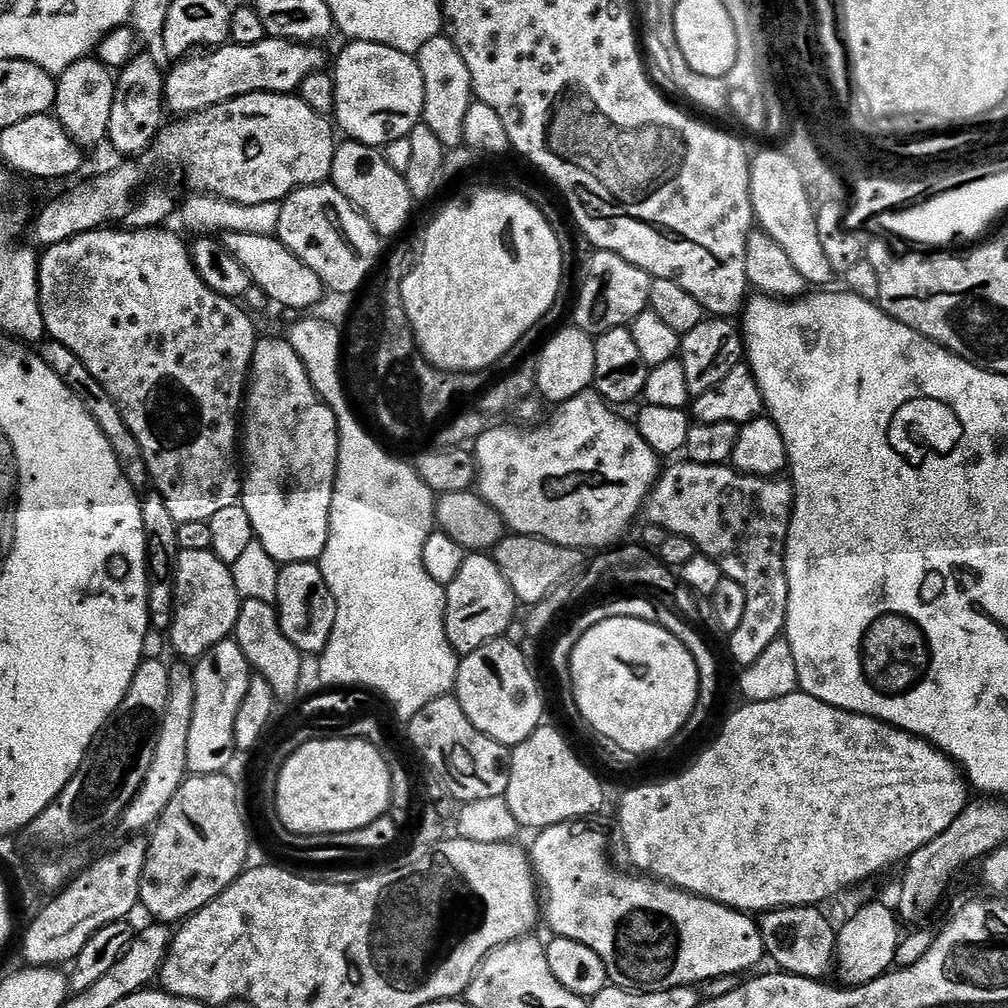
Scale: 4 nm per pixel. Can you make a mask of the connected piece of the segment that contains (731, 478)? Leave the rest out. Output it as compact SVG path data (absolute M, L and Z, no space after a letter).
M683 462L684 464L672 464L661 471L655 488L648 496L646 501L646 516L648 512L648 520L652 524L657 524L660 528L665 528L665 533L681 536L682 538L690 538L692 545L696 547L697 553L706 558L710 558L720 567L721 573L729 576L734 582L738 582L738 586L742 586L742 594L746 594L746 610L742 614L742 622L738 622L738 630L734 630L727 637L728 652L732 655L732 660L739 666L747 666L753 664L762 656L766 646L770 646L770 642L781 639L782 633L785 631L788 623L788 579L786 578L786 570L784 566L784 547L788 541L788 521L790 519L790 509L792 506L792 497L794 489L787 479L769 478L767 476L745 476L742 472L737 472L735 468L724 462L714 464L693 464L691 462Z

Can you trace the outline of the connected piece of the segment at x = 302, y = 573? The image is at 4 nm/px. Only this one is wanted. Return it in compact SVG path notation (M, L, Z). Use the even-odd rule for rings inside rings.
M319 563L286 564L278 574L276 603L274 605L282 634L301 654L319 654L323 652L326 642L336 621L336 609L330 603L328 587L322 578Z

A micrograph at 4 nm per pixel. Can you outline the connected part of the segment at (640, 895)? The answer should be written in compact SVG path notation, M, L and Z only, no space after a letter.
M587 819L567 820L542 828L535 836L532 852L530 848L532 871L543 895L544 892L548 895L548 901L542 904L543 919L544 916L548 919L556 936L590 946L590 950L606 962L606 974L615 987L637 992L661 992L683 984L700 986L719 976L744 974L747 968L765 959L760 925L751 915L685 892L667 882L619 872L608 861L607 838Z

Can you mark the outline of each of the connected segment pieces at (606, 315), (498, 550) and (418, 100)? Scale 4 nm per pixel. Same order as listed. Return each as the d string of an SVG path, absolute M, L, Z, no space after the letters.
M596 250L591 254L593 256L588 260L588 273L584 276L584 285L576 296L574 324L595 338L606 330L629 327L632 320L638 318L638 314L649 311L648 298L654 278L646 270L626 262L626 258L622 258L616 252Z
M519 534L505 535L494 549L494 559L504 577L510 582L512 592L519 603L526 606L537 604L549 592L557 589L573 571L579 571L586 562L585 553L581 549L562 547L548 540L538 540Z
M357 40L347 45L336 60L336 111L335 123L345 132L345 137L358 144L369 144L371 148L380 148L384 144L392 144L395 140L403 141L421 123L424 114L424 87L422 86L422 70L418 66L415 55L399 52L390 46L371 44Z

